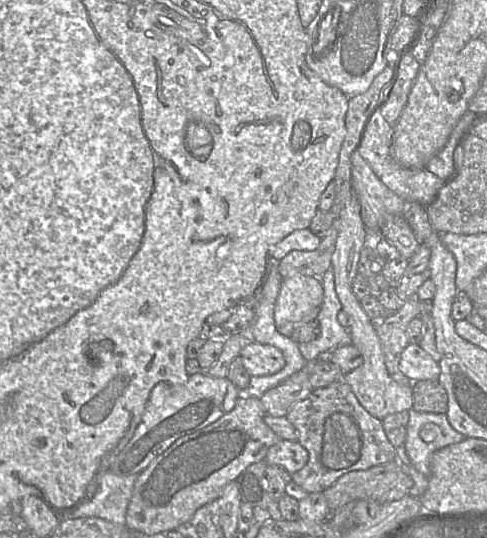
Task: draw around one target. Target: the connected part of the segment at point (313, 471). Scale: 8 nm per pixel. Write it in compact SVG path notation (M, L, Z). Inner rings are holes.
M342 379L337 380L336 382L332 383L329 386L314 389L307 398L295 403L290 408L289 412L286 415L286 418L297 430L298 433L297 441L308 451L308 456L309 456L307 464L301 470L291 474L291 480L309 494L323 492L324 490L329 488L339 477L341 477L346 473L352 471L358 471L358 470L366 470L373 466L377 466L388 462L393 462L396 460L395 448L389 442L389 440L385 435L382 421L372 416L360 405L351 387Z

